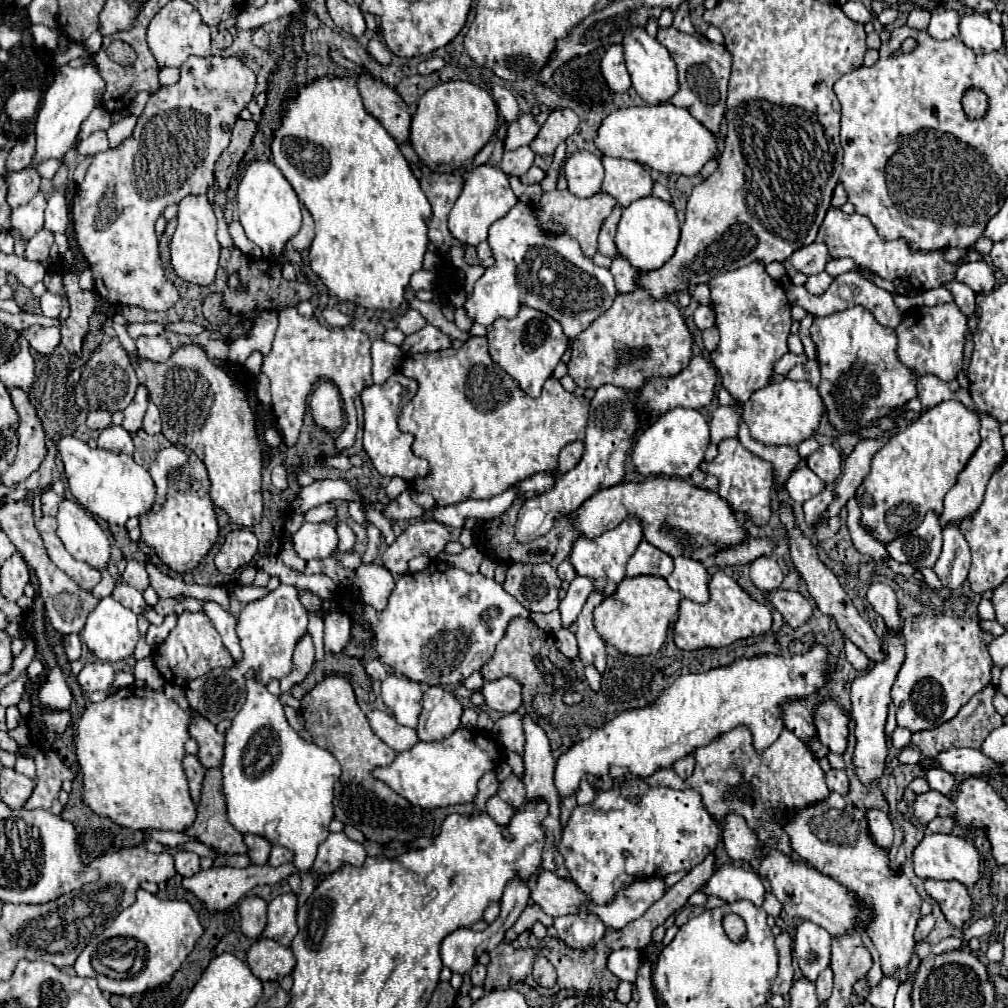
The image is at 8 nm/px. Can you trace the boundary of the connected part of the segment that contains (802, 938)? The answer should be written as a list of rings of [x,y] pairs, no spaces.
[[[800,920],[794,936],[794,956],[802,974],[814,982],[818,974],[830,966],[832,936],[810,920]]]

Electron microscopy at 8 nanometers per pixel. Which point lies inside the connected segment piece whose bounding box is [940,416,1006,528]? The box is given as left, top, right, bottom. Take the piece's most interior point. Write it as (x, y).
(962, 501)

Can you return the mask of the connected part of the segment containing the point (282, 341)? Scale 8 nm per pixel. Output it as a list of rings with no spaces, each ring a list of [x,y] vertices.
[[[284,308],[280,312],[280,326],[276,330],[272,350],[268,354],[264,354],[262,372],[270,378],[274,418],[276,418],[280,434],[282,434],[282,440],[288,448],[296,446],[296,442],[298,442],[298,434],[302,428],[304,414],[306,414],[306,398],[320,378],[332,380],[338,386],[340,396],[344,400],[346,428],[336,439],[336,448],[342,452],[342,450],[348,450],[354,446],[356,430],[358,430],[354,398],[366,386],[372,384],[370,340],[364,332],[354,330],[350,326],[344,326],[344,328],[330,326],[328,328],[326,324],[320,324],[316,316],[306,318],[306,316],[298,314],[296,308]]]

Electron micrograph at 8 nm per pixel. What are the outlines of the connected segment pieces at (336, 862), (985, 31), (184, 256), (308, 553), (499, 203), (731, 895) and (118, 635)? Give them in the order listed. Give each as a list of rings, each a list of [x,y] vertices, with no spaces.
[[[338,832],[330,834],[326,842],[318,846],[314,870],[322,874],[332,874],[342,866],[362,866],[364,860],[366,860],[364,846],[350,840],[344,832]]]
[[[964,14],[960,20],[960,38],[962,42],[972,48],[976,54],[986,54],[986,52],[994,52],[994,50],[1002,50],[1002,28],[994,22],[988,20],[986,14]]]
[[[186,196],[180,202],[178,210],[178,226],[170,244],[172,252],[172,268],[176,276],[186,282],[208,286],[216,280],[218,260],[220,260],[220,242],[216,238],[216,216],[206,196]]]
[[[306,522],[294,536],[292,536],[294,550],[300,558],[328,558],[334,554],[338,546],[338,532],[328,522],[310,524]]]
[[[478,166],[474,168],[472,172],[464,172],[464,188],[462,188],[462,194],[458,196],[450,216],[448,216],[448,226],[450,226],[450,232],[452,236],[466,244],[466,246],[478,246],[480,242],[488,240],[488,228],[500,220],[502,216],[508,214],[508,210],[518,202],[510,184],[508,184],[508,176],[500,170],[500,168],[494,168],[494,166]]]
[[[726,864],[714,870],[714,876],[706,882],[706,894],[722,898],[732,904],[738,900],[750,900],[754,906],[764,902],[764,884],[760,876],[742,864]]]
[[[102,598],[100,604],[88,614],[88,620],[86,620],[86,626],[82,630],[82,638],[86,642],[86,646],[102,660],[102,662],[118,662],[118,660],[124,660],[128,658],[134,648],[136,648],[136,642],[140,638],[140,632],[138,632],[138,626],[136,626],[136,614],[128,608],[124,608],[120,602],[116,602],[114,598]]]

